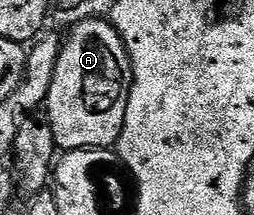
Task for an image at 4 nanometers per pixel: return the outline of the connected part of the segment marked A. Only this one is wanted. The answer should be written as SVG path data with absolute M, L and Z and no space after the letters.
M106 17L87 18L84 22L77 23L72 28L71 35L65 38L61 45L52 86L45 101L45 113L52 126L56 147L64 151L114 147L123 127L130 91L131 57L127 54L123 37L116 32Z

